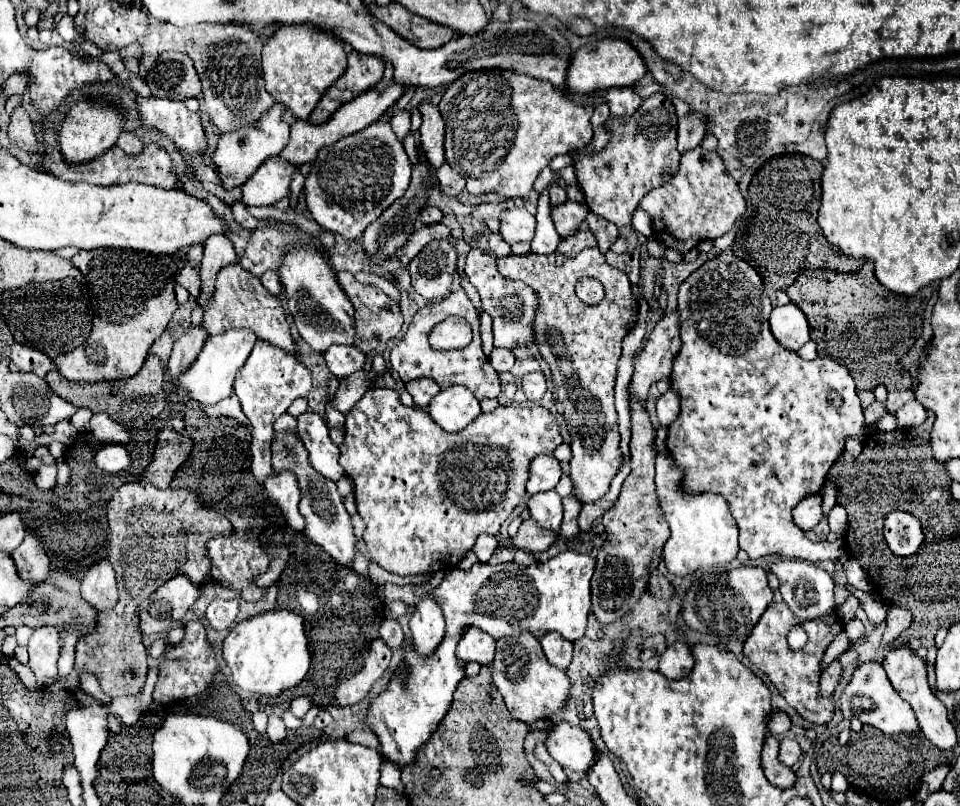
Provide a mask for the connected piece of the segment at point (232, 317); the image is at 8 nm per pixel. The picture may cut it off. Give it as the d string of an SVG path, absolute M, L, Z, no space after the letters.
M229 264L225 266L219 274L217 274L217 288L211 300L211 306L207 306L205 316L203 316L203 330L207 332L207 336L215 336L221 330L227 330L231 326L241 326L241 328L251 328L257 338L283 348L285 352L299 356L297 354L297 344L291 336L289 324L287 324L287 316L285 310L281 306L281 302L277 300L277 296L269 294L263 284L259 282L259 278L255 278L251 272L243 270L239 264Z

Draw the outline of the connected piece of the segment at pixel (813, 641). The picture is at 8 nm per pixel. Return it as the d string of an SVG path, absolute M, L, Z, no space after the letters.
M771 602L757 626L753 628L751 636L743 644L743 654L749 662L753 662L755 668L767 674L771 684L779 690L779 694L787 700L791 708L795 708L805 720L815 724L825 724L833 716L833 702L825 702L829 698L819 698L819 662L829 646L829 642L843 630L843 624L837 614L829 614L825 618L809 620L805 622L805 632L809 636L809 642L801 650L789 650L787 646L787 632L799 624L797 618L793 618L793 612L785 606L785 602Z

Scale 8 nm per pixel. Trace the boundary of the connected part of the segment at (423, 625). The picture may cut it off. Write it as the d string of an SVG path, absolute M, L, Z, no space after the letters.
M431 594L423 596L423 600L417 602L409 626L413 634L415 652L423 658L435 654L435 650L445 638L445 620L439 604L431 600Z

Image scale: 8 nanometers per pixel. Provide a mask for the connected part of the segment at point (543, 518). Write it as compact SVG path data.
M555 490L533 494L529 498L529 510L541 528L559 532L561 522L563 522L563 504Z

